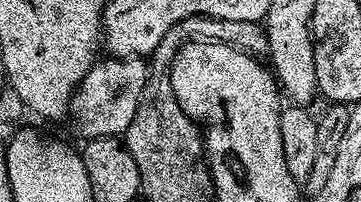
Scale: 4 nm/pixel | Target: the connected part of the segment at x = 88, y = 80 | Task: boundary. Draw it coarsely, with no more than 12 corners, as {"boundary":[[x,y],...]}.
{"boundary":[[103,57],[69,119],[82,138],[126,136],[148,74],[143,57]]}

